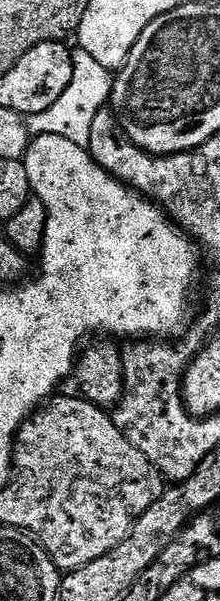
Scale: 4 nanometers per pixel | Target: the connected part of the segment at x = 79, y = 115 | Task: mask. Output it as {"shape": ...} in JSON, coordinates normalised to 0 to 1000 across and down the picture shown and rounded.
{"shape":[[[368,82],[332,87],[336,113],[327,115],[327,135],[291,155],[273,155],[273,168],[200,188],[164,188],[123,196],[118,206],[136,216],[141,226],[232,225],[236,228],[291,228],[291,235],[327,235],[327,241],[364,241],[405,246],[409,230],[418,228],[418,201],[436,196],[436,188],[500,171],[500,155],[518,150],[518,133],[505,118],[418,88]]]}

